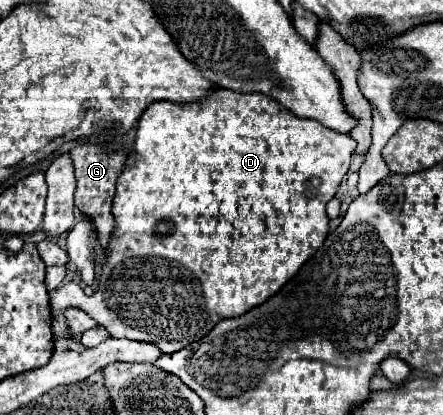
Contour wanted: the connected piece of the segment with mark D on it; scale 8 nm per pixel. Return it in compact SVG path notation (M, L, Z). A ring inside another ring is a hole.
M214 88L202 100L188 102L188 104L178 104L178 102L168 102L168 100L152 102L140 116L134 150L128 154L126 168L120 174L118 184L116 184L116 196L114 196L114 206L112 206L112 214L116 218L112 252L104 260L98 288L89 297L76 282L62 284L54 292L49 292L52 316L62 314L69 307L82 308L98 324L102 324L110 336L152 342L164 354L178 352L186 348L188 344L198 342L202 336L206 336L214 328L218 320L240 316L246 310L262 304L272 294L276 294L298 272L298 268L322 246L328 234L326 204L336 194L342 178L346 176L354 148L356 148L356 140L350 138L348 134L334 132L332 128L326 128L310 118L298 118L290 114L290 110L282 108L282 104L276 104L274 98L268 98L260 92L242 94L228 88Z

